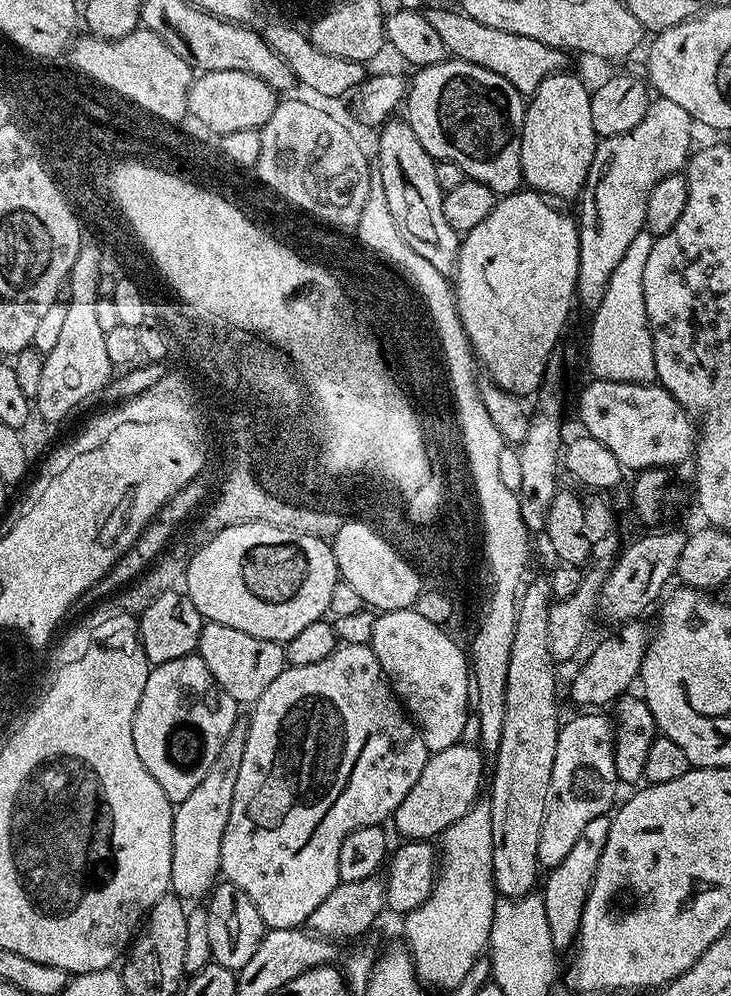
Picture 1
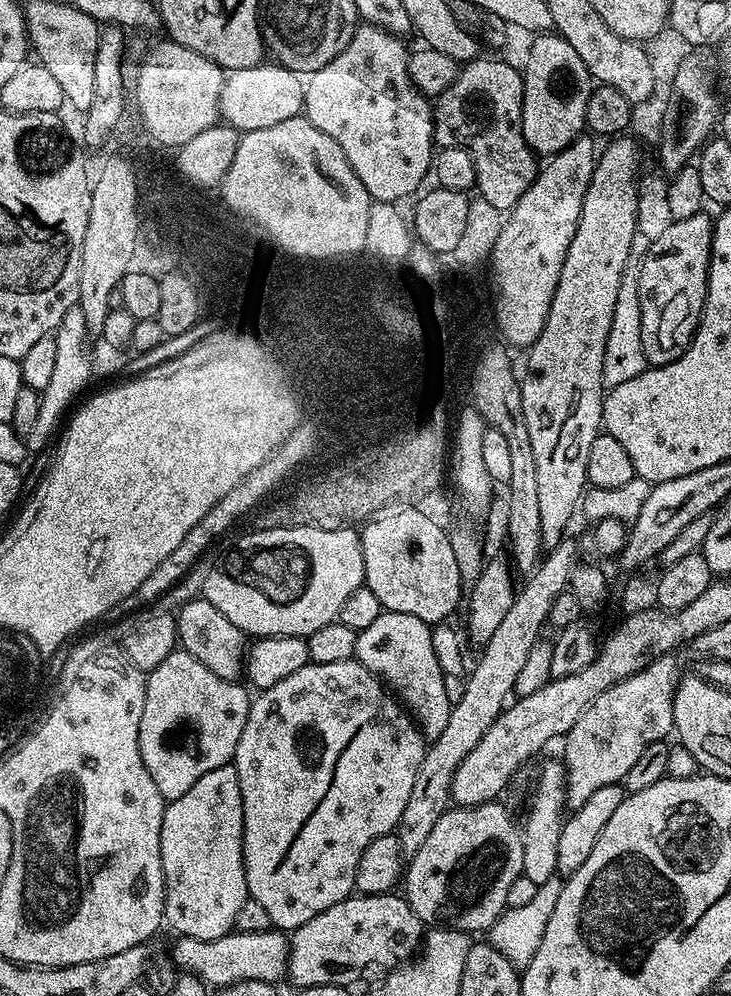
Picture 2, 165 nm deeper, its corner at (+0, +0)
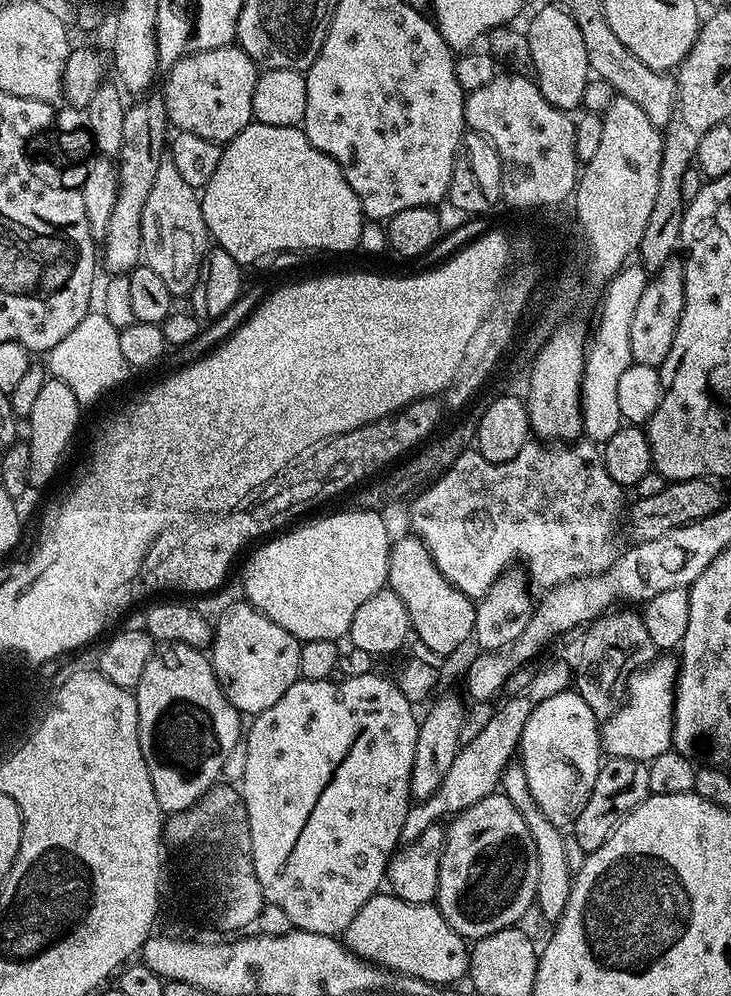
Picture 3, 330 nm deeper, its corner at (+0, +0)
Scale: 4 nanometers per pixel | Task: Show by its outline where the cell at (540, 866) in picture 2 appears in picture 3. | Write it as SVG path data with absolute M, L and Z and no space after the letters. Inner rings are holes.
M574 690L544 699L531 712L523 727L518 752L520 763L526 770L530 794L542 814L561 828L575 823L594 788L602 763L599 729L598 717Z

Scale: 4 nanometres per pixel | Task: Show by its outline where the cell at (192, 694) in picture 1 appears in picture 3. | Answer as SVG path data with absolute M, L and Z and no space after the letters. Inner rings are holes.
M161 643L134 690L142 758L154 782L161 813L185 812L221 779L224 763L242 740L241 713L224 697L211 659L189 644Z

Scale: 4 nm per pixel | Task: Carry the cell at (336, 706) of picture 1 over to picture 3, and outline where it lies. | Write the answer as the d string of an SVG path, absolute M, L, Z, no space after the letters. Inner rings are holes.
M348 676L345 680L336 680L337 678L329 678L326 680L296 680L294 686L290 686L290 690L286 690L286 694L282 694L282 698L278 698L278 702L274 702L274 706L270 706L270 710L262 710L251 721L252 724L247 725L246 739L242 744L242 752L244 748L244 784L242 783L242 795L244 805L246 806L246 814L248 815L248 842L252 854L252 865L256 871L258 882L264 891L265 901L274 906L278 906L281 910L286 910L287 916L290 918L293 929L302 932L313 932L314 934L326 934L327 936L339 937L343 933L344 928L350 924L354 918L354 914L358 914L358 910L362 910L362 906L371 896L377 895L379 886L385 879L388 869L388 861L392 858L392 853L396 851L401 843L400 835L402 834L402 822L406 822L406 814L410 807L410 770L414 766L414 742L416 741L416 729L418 727L418 716L412 713L414 704L408 700L406 694L399 689L399 686L391 679L388 680L384 676Z

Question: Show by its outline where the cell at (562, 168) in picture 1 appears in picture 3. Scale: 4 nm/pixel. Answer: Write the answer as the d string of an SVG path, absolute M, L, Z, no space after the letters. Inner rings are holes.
M548 2L545 8L540 8L533 14L532 21L526 27L526 35L530 42L530 58L536 71L534 79L542 98L567 113L571 113L572 108L579 109L584 102L590 69L586 45L582 42L582 33L578 31L578 22L574 22L574 18L570 18L566 10Z

